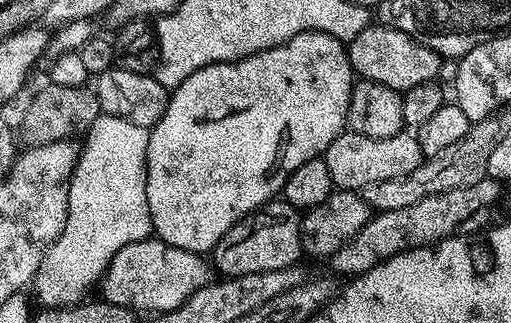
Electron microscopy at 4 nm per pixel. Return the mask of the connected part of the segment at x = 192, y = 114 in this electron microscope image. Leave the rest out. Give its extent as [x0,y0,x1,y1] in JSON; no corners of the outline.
[146,32,356,254]

